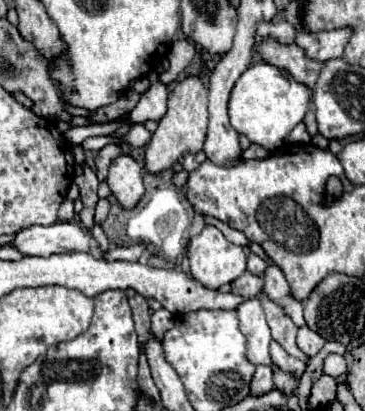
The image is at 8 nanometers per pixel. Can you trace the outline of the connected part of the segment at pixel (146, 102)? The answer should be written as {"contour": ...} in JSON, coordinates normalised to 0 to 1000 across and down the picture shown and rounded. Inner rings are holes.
{"contour":[[[430,175],[408,185],[414,209],[386,229],[375,258],[353,273],[359,302],[392,302],[403,292],[441,292],[458,273],[458,209],[436,195]]]}

